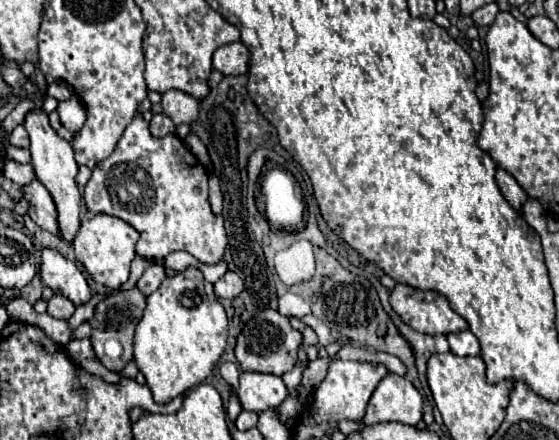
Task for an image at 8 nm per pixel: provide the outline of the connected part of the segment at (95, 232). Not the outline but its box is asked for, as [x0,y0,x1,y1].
[72,213,140,289]

